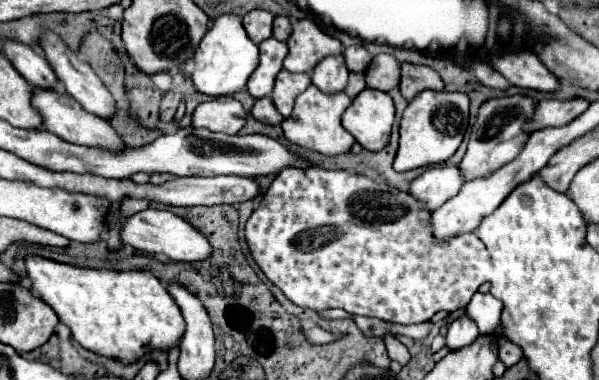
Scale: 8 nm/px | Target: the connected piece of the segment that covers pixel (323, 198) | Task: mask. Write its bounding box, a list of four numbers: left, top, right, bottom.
[246,167,492,325]

